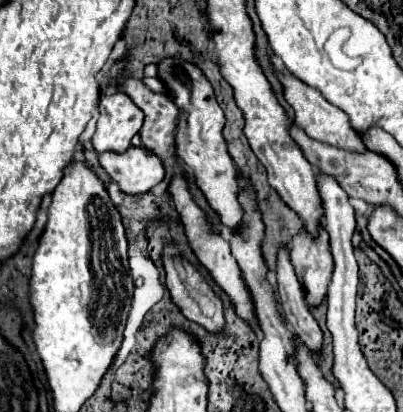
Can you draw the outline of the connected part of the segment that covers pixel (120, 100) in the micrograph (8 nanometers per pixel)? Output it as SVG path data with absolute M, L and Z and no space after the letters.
M116 91L104 97L98 105L98 123L92 137L92 145L98 153L102 151L126 151L130 139L140 131L144 113L130 101L124 91Z

